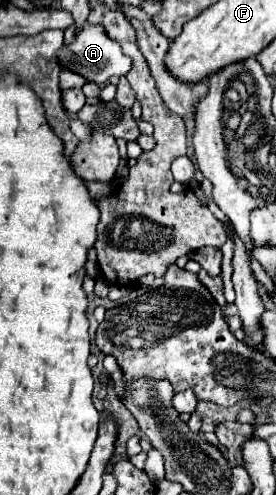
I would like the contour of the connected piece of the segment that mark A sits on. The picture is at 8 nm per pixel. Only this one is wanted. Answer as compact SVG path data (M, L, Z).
M85 24L81 30L77 30L77 40L71 46L63 46L59 50L59 62L63 68L69 68L95 84L105 84L111 78L125 76L131 68L131 58L121 52L119 44L115 44L115 40L111 40L101 26L93 24Z

